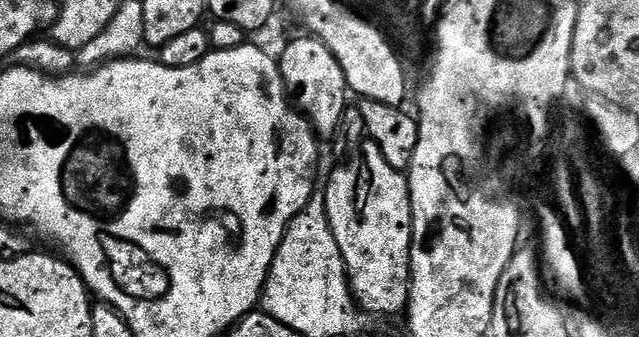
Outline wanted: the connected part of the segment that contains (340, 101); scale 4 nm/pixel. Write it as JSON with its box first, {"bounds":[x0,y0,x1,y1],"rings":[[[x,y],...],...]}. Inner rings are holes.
{"bounds":[280,36,348,138],"rings":[[[313,36],[302,37],[294,41],[280,56],[280,68],[285,88],[298,96],[297,108],[308,118],[315,134],[319,138],[333,138],[339,132],[342,116],[346,114],[348,86],[335,50]]]}

